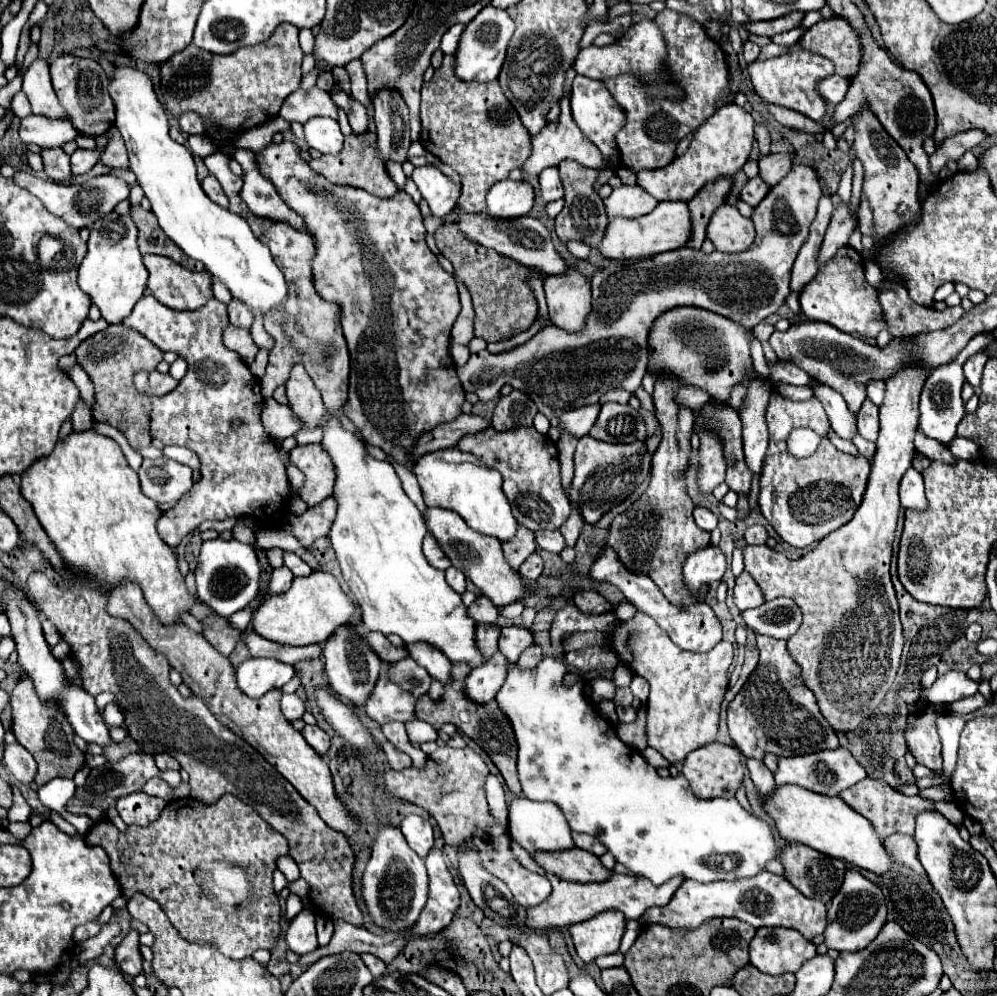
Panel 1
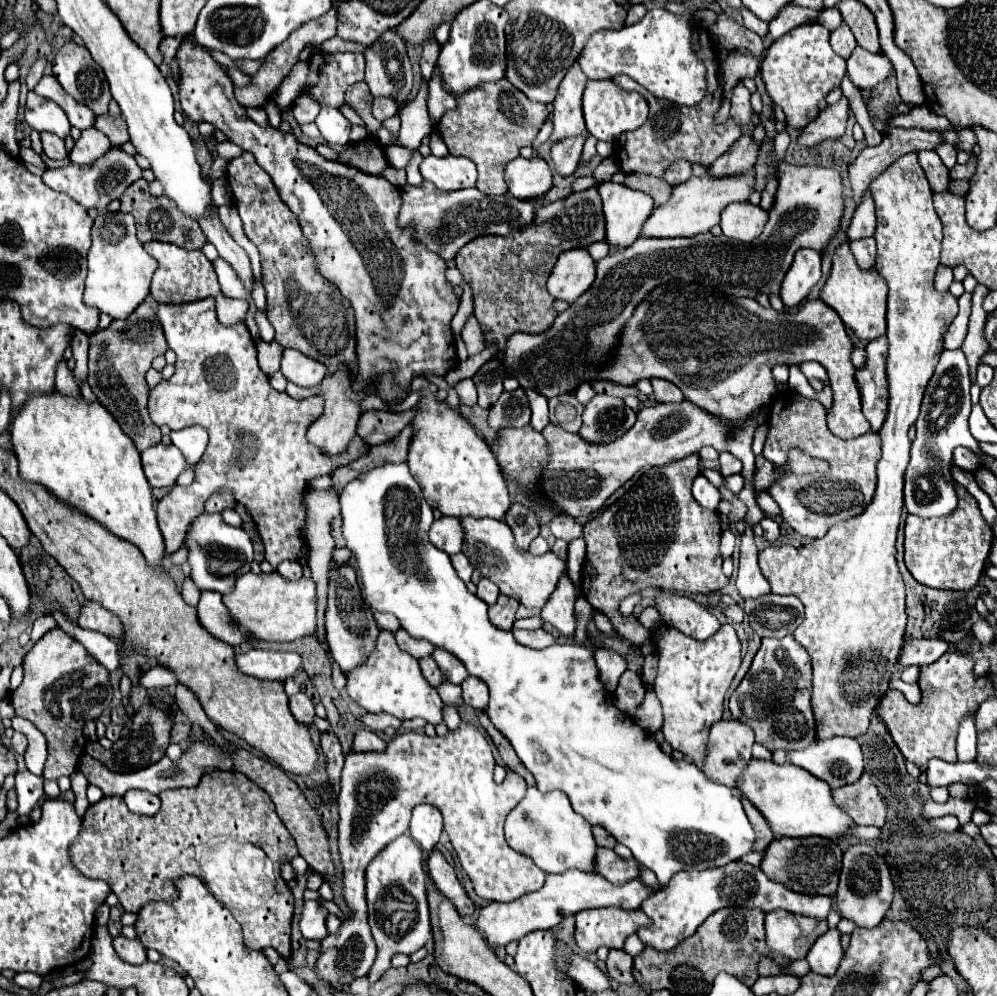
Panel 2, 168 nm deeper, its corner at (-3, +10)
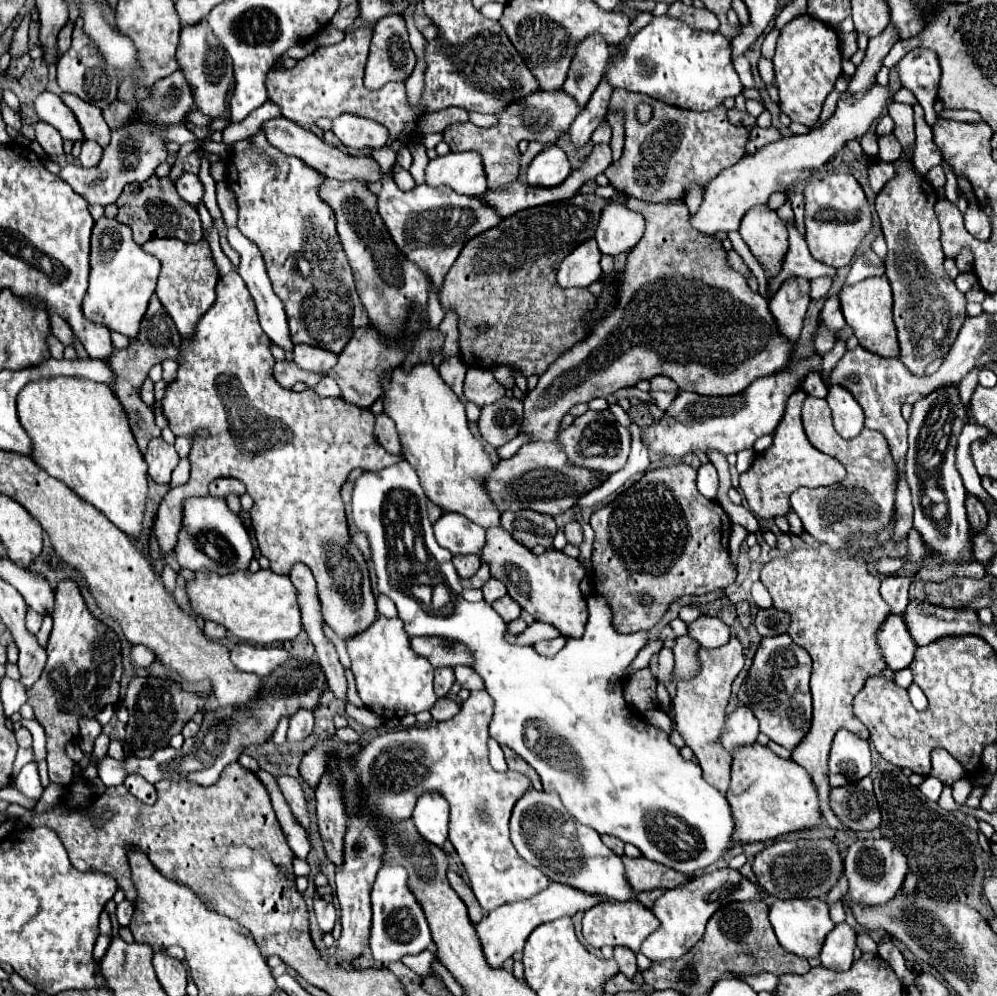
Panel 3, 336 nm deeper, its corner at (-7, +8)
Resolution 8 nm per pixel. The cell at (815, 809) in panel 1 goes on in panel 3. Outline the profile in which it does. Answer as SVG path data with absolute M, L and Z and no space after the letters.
M759 743L741 745L741 749L733 753L731 785L725 791L725 797L733 813L733 823L737 825L733 843L741 845L773 841L779 835L799 831L803 827L813 827L821 819L817 807L817 789L809 773L795 761L781 759Z

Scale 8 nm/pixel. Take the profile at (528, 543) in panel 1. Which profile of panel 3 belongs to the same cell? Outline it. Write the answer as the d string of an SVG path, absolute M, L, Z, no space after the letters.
M505 511L501 515L501 527L521 545L535 547L543 545L553 549L553 537L557 533L557 523L551 515L535 513L535 511Z

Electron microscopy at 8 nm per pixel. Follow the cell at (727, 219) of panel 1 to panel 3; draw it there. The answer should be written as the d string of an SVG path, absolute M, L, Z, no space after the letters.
M757 205L743 217L739 233L761 263L767 275L767 283L775 279L783 269L789 249L787 225L777 217L773 209L767 205Z

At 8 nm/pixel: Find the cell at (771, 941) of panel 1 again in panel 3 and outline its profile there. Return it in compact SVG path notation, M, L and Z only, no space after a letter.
M801 899L801 901L775 901L771 905L769 921L775 929L775 935L781 943L781 947L789 953L795 953L799 957L817 957L827 933L835 927L829 917L829 907L823 899Z

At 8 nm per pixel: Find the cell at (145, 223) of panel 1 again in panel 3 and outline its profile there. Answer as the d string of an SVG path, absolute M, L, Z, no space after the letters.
M157 175L149 177L143 183L129 183L125 185L121 197L117 199L117 221L131 227L133 231L133 239L143 245L149 239L155 237L177 237L185 243L197 243L203 239L203 231L201 231L201 219L197 209L193 209L193 205L185 205L185 201L181 201L179 193L175 191L175 185L163 177L159 179Z

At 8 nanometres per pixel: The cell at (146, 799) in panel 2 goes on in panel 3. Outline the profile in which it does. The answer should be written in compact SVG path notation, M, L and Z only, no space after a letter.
M131 775L131 777L127 777L127 779L125 779L125 783L123 783L123 785L129 789L129 793L133 793L139 801L143 801L143 803L147 803L147 805L153 805L153 803L155 803L155 799L157 799L155 787L153 787L153 785L149 785L143 777Z

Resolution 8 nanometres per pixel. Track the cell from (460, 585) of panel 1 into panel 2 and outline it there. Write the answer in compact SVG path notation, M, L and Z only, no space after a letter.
M457 553L457 555L451 555L451 561L453 561L453 567L455 567L457 575L459 575L465 583L469 583L469 581L471 581L471 573L473 573L473 567L471 567L469 559L467 559L463 553Z

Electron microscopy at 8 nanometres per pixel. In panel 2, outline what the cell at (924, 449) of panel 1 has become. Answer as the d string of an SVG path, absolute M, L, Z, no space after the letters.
M957 447L957 449L953 451L953 463L955 463L957 467L961 467L963 471L971 471L971 473L973 473L977 467L981 467L979 457L977 457L973 451L965 449L965 447Z

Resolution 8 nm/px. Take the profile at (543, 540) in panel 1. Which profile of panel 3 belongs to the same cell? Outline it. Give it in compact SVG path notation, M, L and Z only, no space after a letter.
M571 521L571 523L567 523L565 527L563 527L563 531L565 531L565 537L567 537L567 541L571 543L571 545L581 545L583 543L583 527L581 527L581 523L579 521Z

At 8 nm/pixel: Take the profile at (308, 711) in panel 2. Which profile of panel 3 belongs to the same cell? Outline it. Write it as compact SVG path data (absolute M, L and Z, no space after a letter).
M299 711L289 719L289 729L287 729L287 741L303 741L309 737L313 731L313 713L311 711Z

